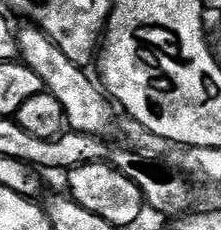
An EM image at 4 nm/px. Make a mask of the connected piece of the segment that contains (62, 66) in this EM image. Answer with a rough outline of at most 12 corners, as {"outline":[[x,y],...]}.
{"outline":[[37,25],[19,60],[62,103],[67,128],[107,134],[114,105]]}

